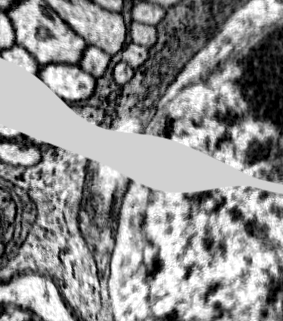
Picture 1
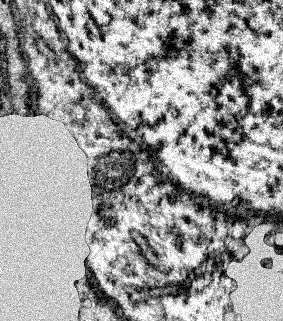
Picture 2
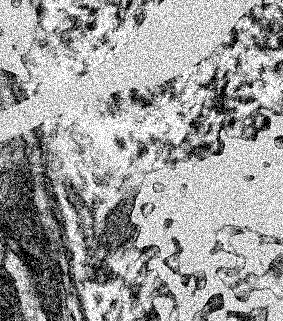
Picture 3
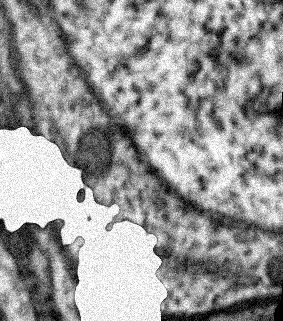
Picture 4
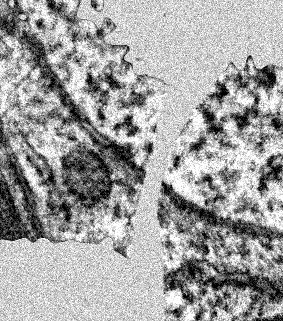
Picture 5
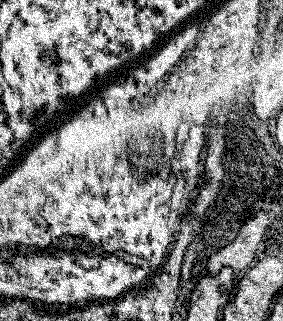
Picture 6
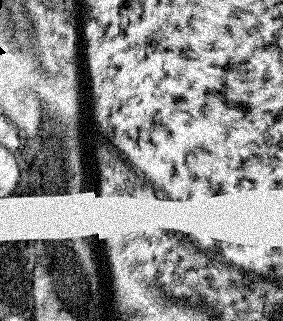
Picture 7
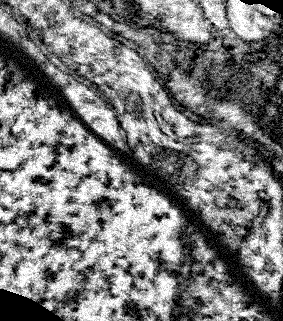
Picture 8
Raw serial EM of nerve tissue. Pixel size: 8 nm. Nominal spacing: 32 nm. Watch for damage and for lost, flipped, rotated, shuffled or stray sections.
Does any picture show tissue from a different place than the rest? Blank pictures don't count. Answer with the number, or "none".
1

